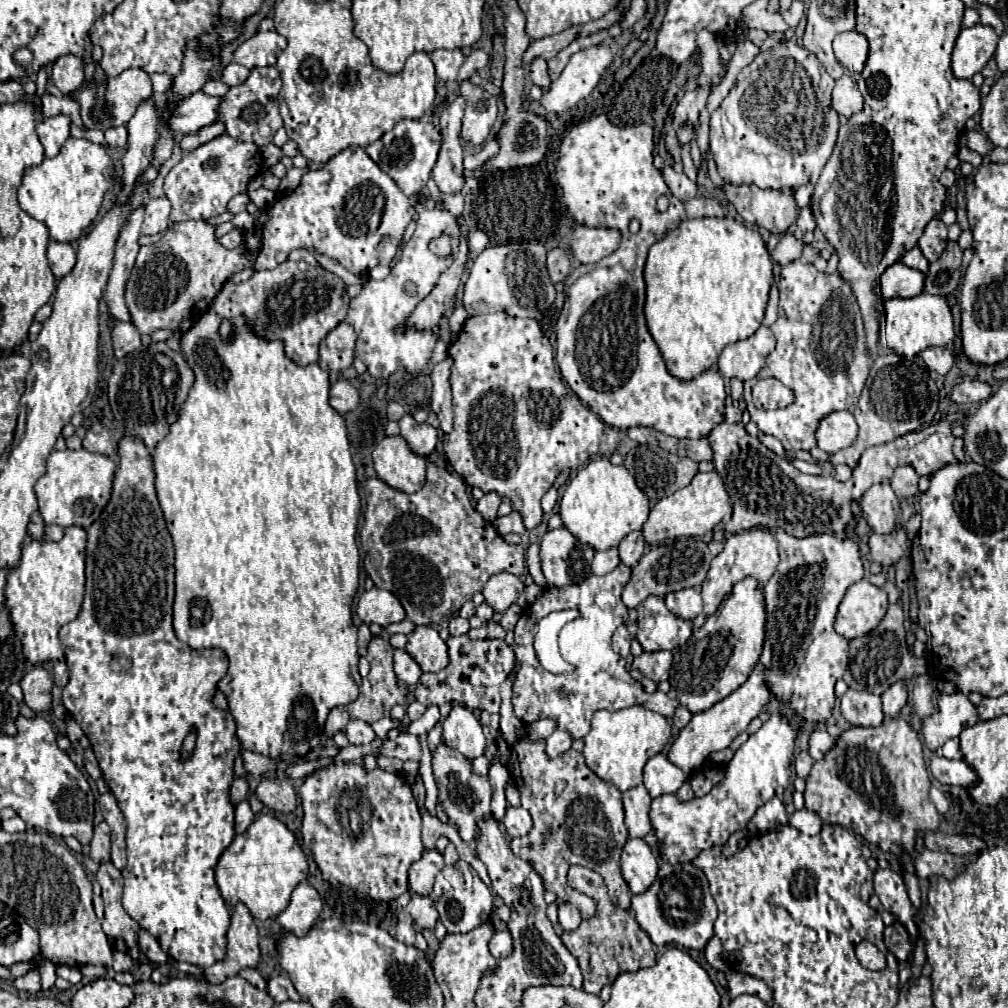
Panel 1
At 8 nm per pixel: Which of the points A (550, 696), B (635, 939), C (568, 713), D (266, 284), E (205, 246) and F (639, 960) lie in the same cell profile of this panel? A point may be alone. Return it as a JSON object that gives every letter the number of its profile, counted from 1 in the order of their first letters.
{"A":1,"B":2,"C":1,"D":3,"E":4,"F":2}

